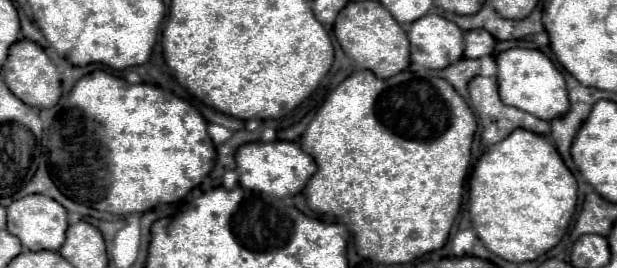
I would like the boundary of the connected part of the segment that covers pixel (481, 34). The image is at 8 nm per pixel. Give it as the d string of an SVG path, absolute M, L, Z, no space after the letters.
M468 30L464 34L464 56L466 58L482 58L488 54L494 54L494 44L496 38L492 38L492 34L488 34L486 30Z

